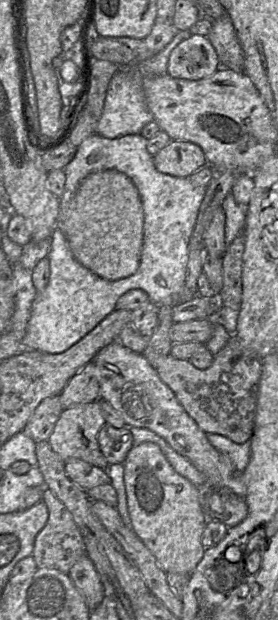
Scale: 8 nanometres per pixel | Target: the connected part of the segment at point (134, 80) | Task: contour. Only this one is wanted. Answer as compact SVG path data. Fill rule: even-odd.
M178 30L170 43L153 57L135 61L127 66L119 66L107 89L102 115L96 127L96 133L106 138L118 138L130 134L140 134L143 127L154 120L144 91L144 78L168 74L167 66L171 51L183 40L191 36L189 30Z

